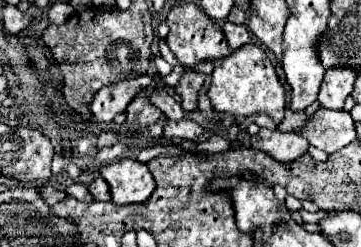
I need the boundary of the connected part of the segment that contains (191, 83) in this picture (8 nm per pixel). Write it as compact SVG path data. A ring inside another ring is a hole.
M187 71L187 73L181 77L181 81L179 81L179 85L177 85L175 89L177 89L177 93L183 97L181 105L183 105L185 111L193 111L193 109L197 107L197 93L199 93L203 81L205 81L205 75L193 73L193 71Z

